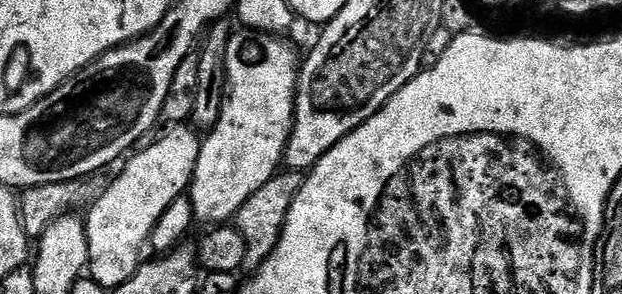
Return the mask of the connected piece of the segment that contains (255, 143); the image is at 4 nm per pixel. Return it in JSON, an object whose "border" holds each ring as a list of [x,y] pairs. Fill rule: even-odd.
{"border":[[[245,29],[231,34],[226,55],[226,91],[219,121],[202,139],[200,157],[196,161],[194,179],[188,188],[188,198],[199,224],[226,225],[273,175],[279,174],[284,163],[286,146],[294,128],[294,98],[298,92],[300,55],[282,37],[263,35]]]}

